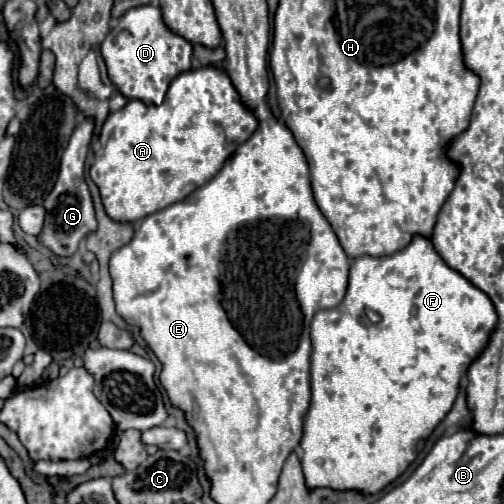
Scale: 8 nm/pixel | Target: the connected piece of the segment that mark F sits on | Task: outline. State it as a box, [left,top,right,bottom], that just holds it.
[300,235,498,493]

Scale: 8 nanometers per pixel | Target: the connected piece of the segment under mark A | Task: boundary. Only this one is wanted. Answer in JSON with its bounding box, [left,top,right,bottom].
[90,67,258,223]

